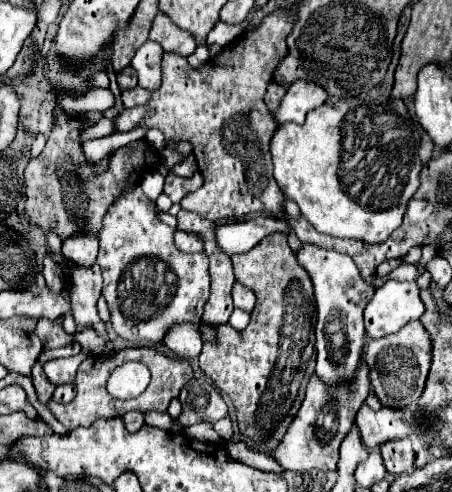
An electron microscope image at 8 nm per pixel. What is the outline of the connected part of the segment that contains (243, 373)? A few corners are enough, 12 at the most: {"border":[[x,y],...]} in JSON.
{"border":[[280,232],[234,254],[256,294],[216,326],[200,370],[242,440],[290,412],[314,354],[316,300]]}

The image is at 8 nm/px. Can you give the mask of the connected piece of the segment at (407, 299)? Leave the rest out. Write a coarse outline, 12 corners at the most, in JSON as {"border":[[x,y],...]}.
{"border":[[388,280],[364,310],[376,340],[424,314],[416,282]]}

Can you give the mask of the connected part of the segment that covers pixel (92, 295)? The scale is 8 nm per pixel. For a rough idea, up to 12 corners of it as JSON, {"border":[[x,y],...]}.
{"border":[[74,268],[70,276],[72,316],[80,326],[106,334],[96,314],[102,274]]}

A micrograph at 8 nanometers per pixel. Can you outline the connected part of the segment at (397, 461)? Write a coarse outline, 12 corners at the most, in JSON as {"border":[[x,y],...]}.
{"border":[[410,438],[380,446],[392,476],[414,470],[416,452]]}

